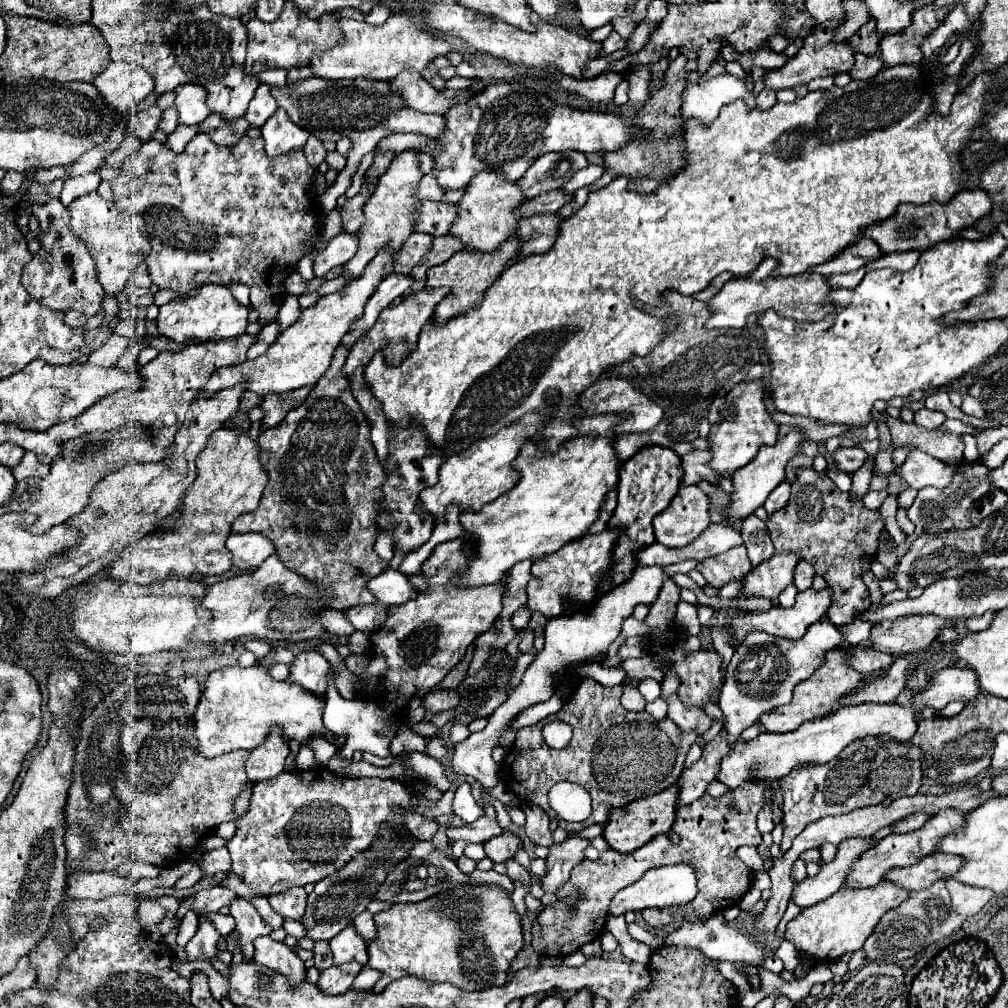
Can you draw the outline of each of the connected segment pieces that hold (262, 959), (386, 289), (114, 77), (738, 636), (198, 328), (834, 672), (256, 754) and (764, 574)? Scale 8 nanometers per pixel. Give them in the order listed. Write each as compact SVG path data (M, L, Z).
M269 937L255 939L255 957L253 957L253 961L273 969L275 973L285 975L289 979L291 987L303 983L305 975L307 975L307 969L303 965L303 961L297 957L297 953L293 949L289 949L285 943L273 941Z
M389 273L389 277L385 277L379 283L377 291L371 295L371 299L365 305L365 313L351 325L351 329L361 329L361 331L371 329L375 325L375 321L379 319L379 313L385 307L389 307L397 297L403 297L411 285L413 285L411 277Z
M111 61L111 65L93 81L97 91L103 95L105 103L127 117L135 107L153 91L153 79L139 65Z
M825 587L823 591L815 591L815 589L807 589L807 591L801 591L797 593L797 601L793 607L785 609L785 607L771 607L769 611L763 611L763 613L743 613L739 617L733 617L729 621L729 627L733 629L733 635L731 635L731 645L733 647L739 647L745 637L753 631L763 631L763 633L769 633L769 635L775 635L775 637L783 637L783 639L799 639L805 635L807 627L813 625L815 621L819 621L827 609L829 609L829 603L831 603L831 589Z
M205 283L201 289L197 289L195 297L183 297L177 301L171 301L163 307L159 307L156 319L159 331L181 343L185 339L197 339L197 341L219 341L227 337L239 337L247 331L249 307L241 305L225 285L217 283Z
M833 649L829 655L825 655L823 665L819 665L809 679L801 681L793 689L793 701L789 705L781 705L781 707L773 709L771 713L763 713L757 723L761 725L763 733L765 731L769 731L769 733L793 731L793 729L797 729L805 721L831 715L839 707L839 699L843 695L855 691L861 683L863 683L863 675L847 665L847 655L841 649Z
M273 729L265 741L253 749L245 761L247 777L253 783L277 777L283 771L285 757L289 755L289 743L281 737L281 729Z
M775 553L769 561L745 575L741 593L767 599L777 597L787 585L793 583L793 571L799 561L801 557L797 557L797 553Z

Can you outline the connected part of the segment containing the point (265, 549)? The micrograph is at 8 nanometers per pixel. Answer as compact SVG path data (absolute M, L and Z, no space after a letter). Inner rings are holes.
M233 533L229 535L225 547L233 555L233 565L243 571L257 569L269 555L275 553L273 543L259 533L243 533L243 535Z

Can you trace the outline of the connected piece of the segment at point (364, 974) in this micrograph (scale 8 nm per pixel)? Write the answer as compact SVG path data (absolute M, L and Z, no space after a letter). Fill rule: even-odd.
M363 967L363 969L361 969L361 973L355 977L355 981L353 981L351 989L353 989L353 991L371 991L371 989L373 989L373 985L377 983L377 979L379 979L379 973L377 973L375 969Z

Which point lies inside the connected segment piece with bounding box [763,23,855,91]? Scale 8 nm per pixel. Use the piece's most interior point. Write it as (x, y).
(819, 56)

